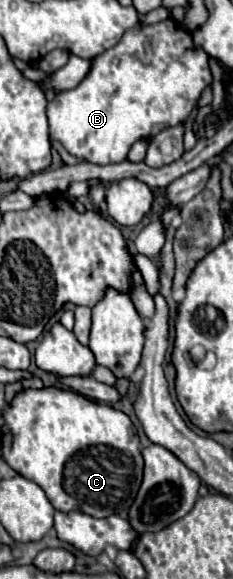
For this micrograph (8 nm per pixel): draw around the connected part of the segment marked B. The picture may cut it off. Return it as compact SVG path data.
M164 20L154 26L138 24L130 28L116 46L92 59L90 74L76 88L58 92L56 98L48 102L50 138L58 140L68 154L86 162L100 166L124 162L136 140L154 138L164 128L182 122L208 84L212 84L208 56L194 48L190 34L178 22Z

